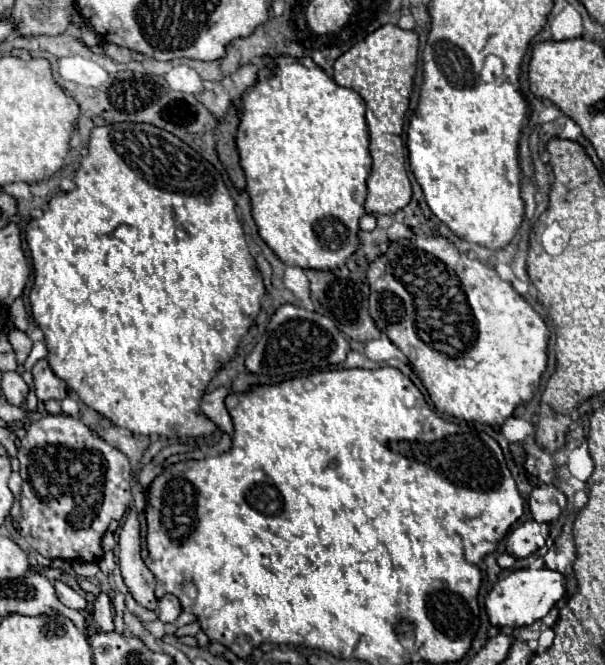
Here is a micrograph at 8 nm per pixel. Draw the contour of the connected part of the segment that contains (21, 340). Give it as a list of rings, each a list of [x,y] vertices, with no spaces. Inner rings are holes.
[[[12,328],[12,330],[8,332],[8,338],[10,338],[10,344],[14,346],[14,352],[16,352],[16,360],[18,360],[18,364],[24,364],[26,358],[28,358],[28,354],[30,354],[30,348],[32,348],[30,338],[28,338],[24,332],[16,330],[16,328]]]

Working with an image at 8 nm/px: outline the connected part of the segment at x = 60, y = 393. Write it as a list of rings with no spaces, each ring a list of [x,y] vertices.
[[[46,360],[36,362],[36,366],[32,368],[32,376],[34,376],[32,388],[40,402],[48,402],[48,400],[62,402],[68,396],[66,384],[52,372],[52,368],[48,366]]]

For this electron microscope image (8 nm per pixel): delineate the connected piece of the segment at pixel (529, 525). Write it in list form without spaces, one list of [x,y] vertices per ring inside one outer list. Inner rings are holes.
[[[526,520],[506,540],[506,554],[514,558],[528,558],[538,548],[544,546],[550,528],[548,524],[538,524],[534,520]]]

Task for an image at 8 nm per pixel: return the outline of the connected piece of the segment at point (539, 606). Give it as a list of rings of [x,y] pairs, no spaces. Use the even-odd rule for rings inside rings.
[[[514,570],[504,576],[486,598],[486,614],[492,626],[498,628],[522,628],[544,618],[548,610],[564,596],[564,578],[558,572],[540,570]]]

